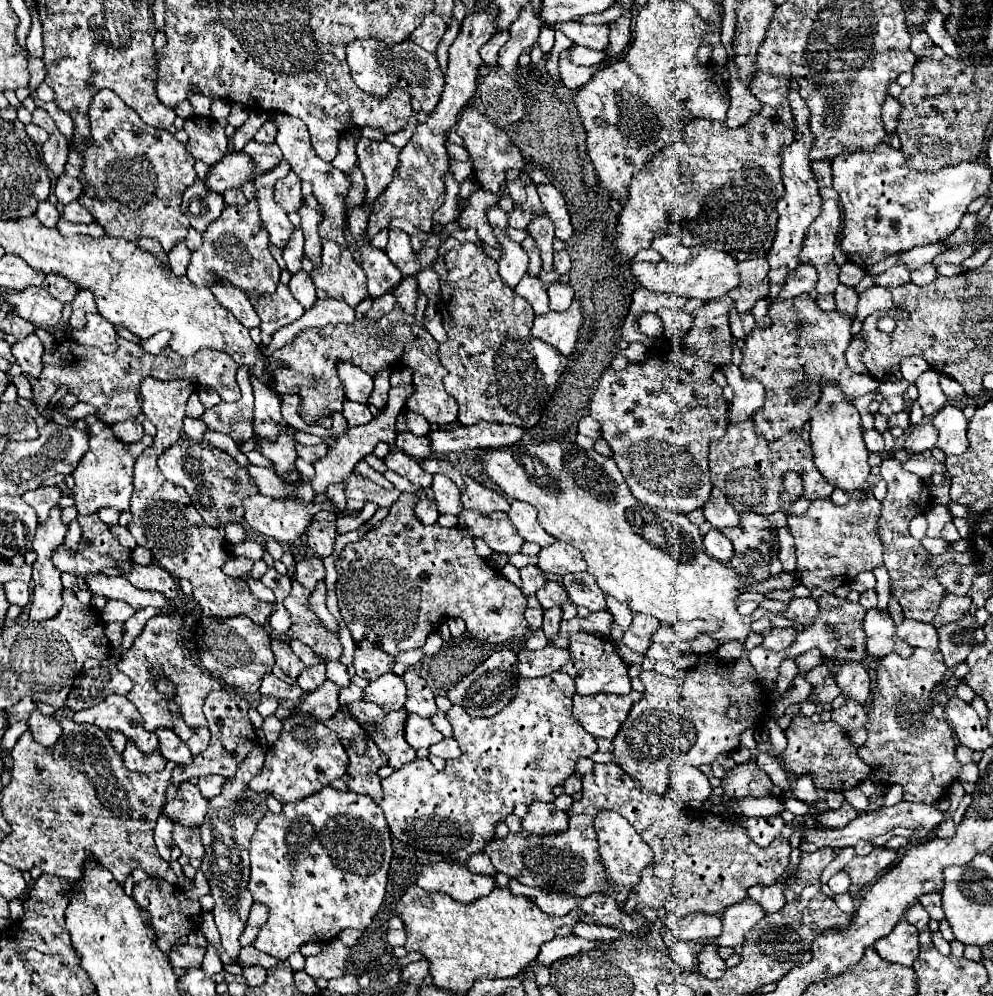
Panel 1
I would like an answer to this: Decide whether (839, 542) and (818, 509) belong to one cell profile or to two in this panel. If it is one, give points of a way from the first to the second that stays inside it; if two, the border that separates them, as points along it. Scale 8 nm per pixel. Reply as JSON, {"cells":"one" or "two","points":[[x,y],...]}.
{"cells":"one","points":[[826,524]]}

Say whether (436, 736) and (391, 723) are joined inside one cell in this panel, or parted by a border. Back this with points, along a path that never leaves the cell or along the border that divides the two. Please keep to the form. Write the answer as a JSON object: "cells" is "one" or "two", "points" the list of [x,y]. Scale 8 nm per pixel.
{"cells":"two","points":[[408,713],[405,725],[403,726],[403,732],[407,744],[411,746],[411,748],[414,748],[416,751]]}

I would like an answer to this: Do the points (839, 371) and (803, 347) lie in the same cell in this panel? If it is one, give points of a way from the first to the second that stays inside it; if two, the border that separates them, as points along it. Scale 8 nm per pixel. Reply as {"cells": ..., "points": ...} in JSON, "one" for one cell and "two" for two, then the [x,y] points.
{"cells":"one","points":[[834,373]]}

